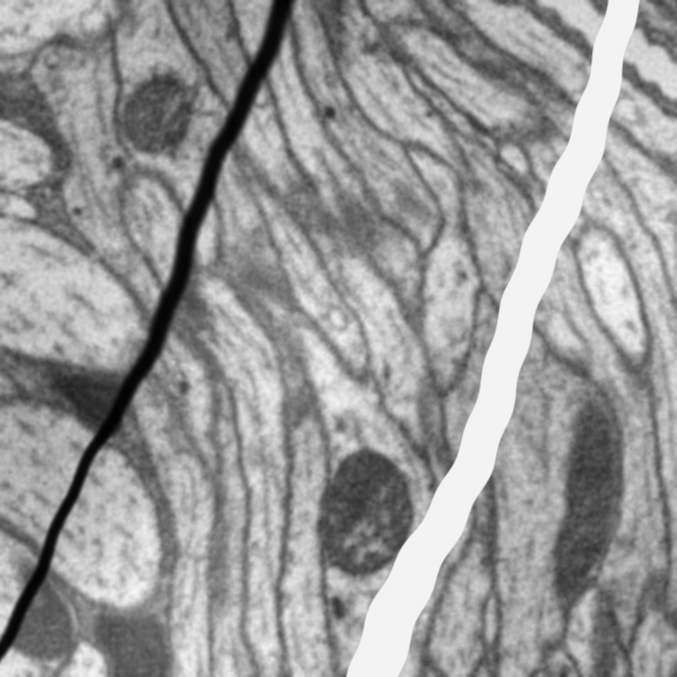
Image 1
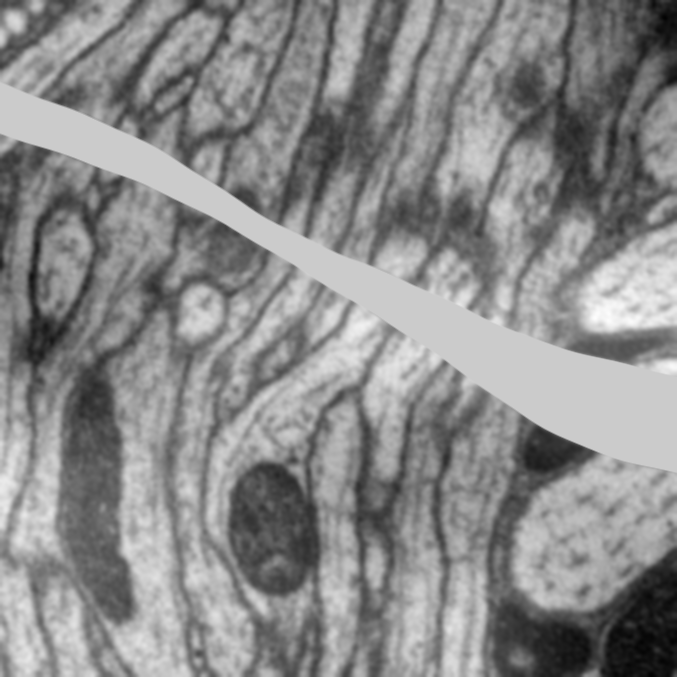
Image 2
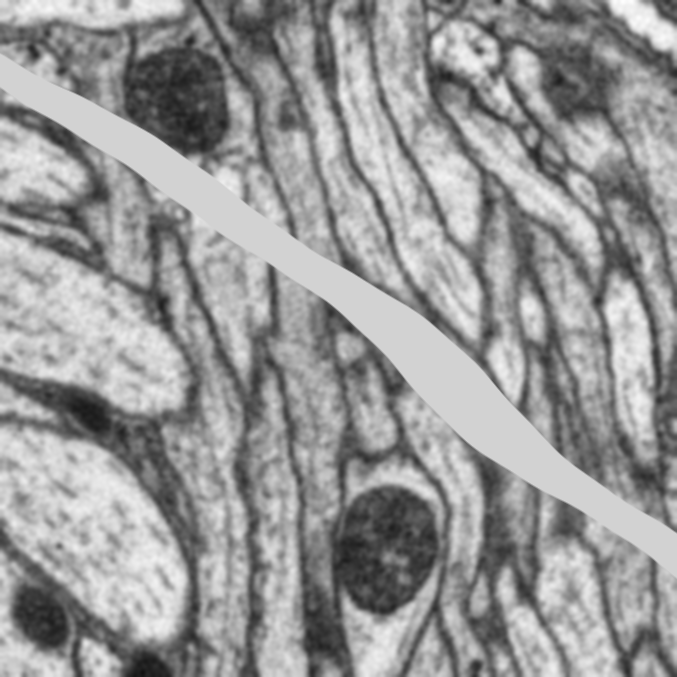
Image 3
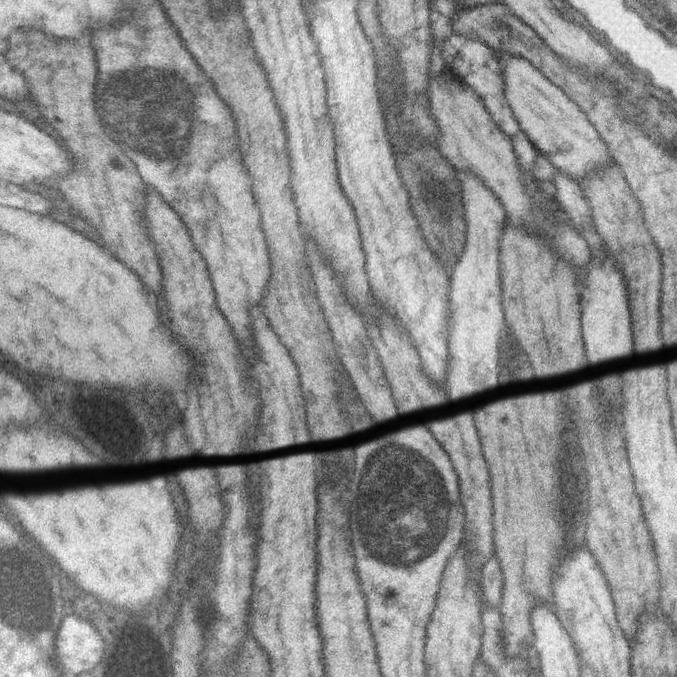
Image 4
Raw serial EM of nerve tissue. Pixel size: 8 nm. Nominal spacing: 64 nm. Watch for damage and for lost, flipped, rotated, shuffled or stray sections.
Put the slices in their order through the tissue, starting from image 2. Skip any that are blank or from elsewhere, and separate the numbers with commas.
2, 1, 4, 3

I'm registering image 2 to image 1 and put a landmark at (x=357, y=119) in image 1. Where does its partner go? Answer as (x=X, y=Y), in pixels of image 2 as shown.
(x=264, y=124)

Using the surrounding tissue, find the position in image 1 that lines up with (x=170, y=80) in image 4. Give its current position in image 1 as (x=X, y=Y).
(x=177, y=77)

